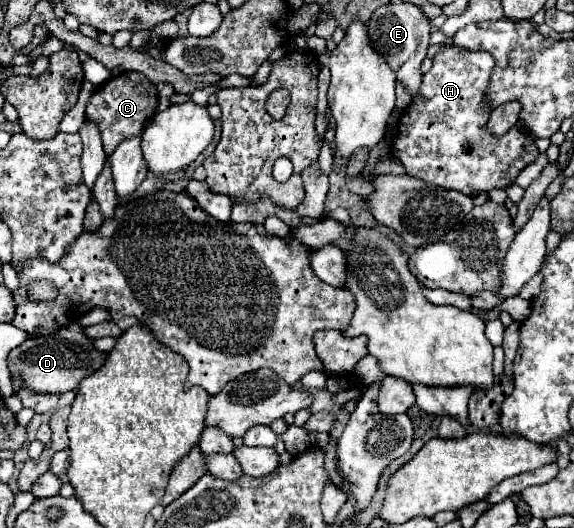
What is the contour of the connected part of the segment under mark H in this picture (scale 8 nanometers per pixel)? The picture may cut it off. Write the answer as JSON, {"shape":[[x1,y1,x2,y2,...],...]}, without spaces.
{"shape":[[446,44,432,60,432,68,422,76,422,86,418,98,412,98,404,110,398,126,398,136,392,144,392,154,400,160,404,170,428,184,442,186,448,190,458,190,466,196,474,196,482,190,490,192,492,188,508,188,516,182,516,176,536,160,538,148,534,138,522,128,514,126,502,138,492,136,486,128,490,118,490,106,486,104,486,86,494,70,494,58,486,52,470,52]]}

